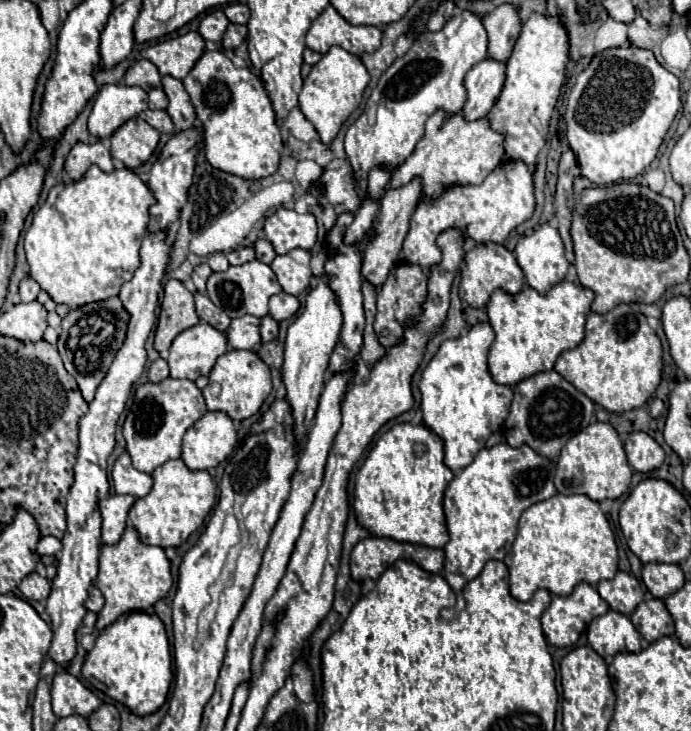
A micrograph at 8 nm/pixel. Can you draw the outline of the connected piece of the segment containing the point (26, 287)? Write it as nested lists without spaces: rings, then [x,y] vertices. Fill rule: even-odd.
[[[30,277],[20,281],[20,299],[22,299],[22,303],[34,301],[34,299],[38,297],[38,293],[40,293],[40,287],[38,287],[38,283],[34,283]]]

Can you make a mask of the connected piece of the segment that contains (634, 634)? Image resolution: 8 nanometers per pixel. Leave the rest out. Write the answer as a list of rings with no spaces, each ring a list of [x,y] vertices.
[[[608,611],[588,625],[588,643],[600,657],[642,651],[642,637],[622,613]]]

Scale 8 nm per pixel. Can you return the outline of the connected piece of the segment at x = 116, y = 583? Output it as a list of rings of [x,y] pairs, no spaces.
[[[126,527],[122,539],[116,545],[102,547],[96,587],[102,591],[106,599],[106,605],[98,613],[98,621],[96,621],[96,629],[102,631],[108,625],[112,625],[120,615],[132,611],[148,611],[156,601],[166,597],[166,593],[172,587],[170,561],[166,559],[164,549],[142,545],[138,533],[132,527]]]

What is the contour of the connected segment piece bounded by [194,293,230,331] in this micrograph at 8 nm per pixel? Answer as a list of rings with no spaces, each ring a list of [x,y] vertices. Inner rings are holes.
[[[194,293],[194,301],[196,301],[196,311],[202,321],[210,323],[218,331],[224,331],[230,327],[230,317],[220,307],[214,307],[214,303],[210,303],[210,299],[206,295]]]

